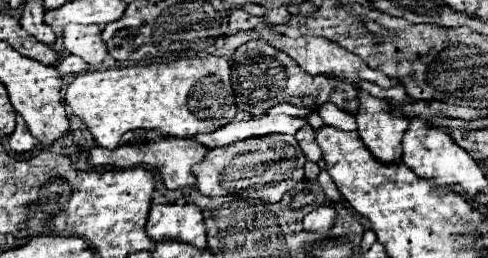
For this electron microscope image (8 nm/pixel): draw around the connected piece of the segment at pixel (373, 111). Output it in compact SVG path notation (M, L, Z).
M360 90L356 124L362 142L378 162L402 162L402 136L408 130L408 120L396 116L386 100L372 98L368 92Z

